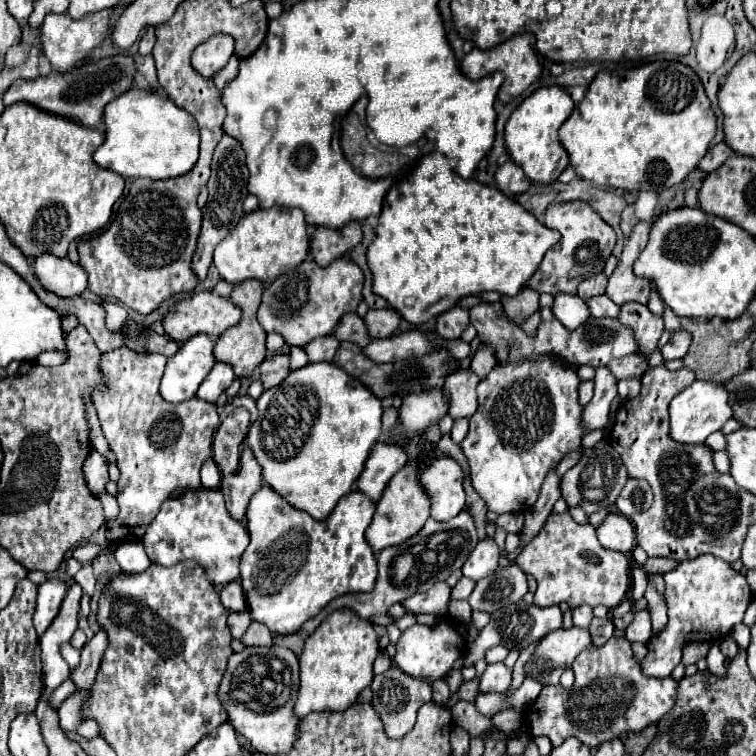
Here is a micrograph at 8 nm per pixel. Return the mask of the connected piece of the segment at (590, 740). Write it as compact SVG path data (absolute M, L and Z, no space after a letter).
M610 637L602 647L580 653L574 665L576 681L570 689L546 685L538 699L526 709L526 725L532 737L546 735L558 747L566 737L578 737L586 747L596 749L602 741L624 731L642 731L660 721L676 701L678 681L674 677L648 677L634 659L632 643L626 637Z

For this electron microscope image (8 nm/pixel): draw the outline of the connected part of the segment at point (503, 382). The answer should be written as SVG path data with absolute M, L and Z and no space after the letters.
M526 357L516 363L496 365L488 377L478 383L478 409L470 417L470 431L460 449L468 457L472 471L472 485L496 513L524 513L528 511L544 483L544 477L570 453L582 449L586 429L582 425L584 407L578 403L580 377L574 367L554 361L552 357Z

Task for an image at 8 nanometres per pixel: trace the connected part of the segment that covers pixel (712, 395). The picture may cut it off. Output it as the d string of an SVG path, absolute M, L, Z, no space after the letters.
M696 379L670 403L670 435L678 443L704 443L708 435L720 431L722 425L732 419L732 407L728 399L728 389L724 383L700 381Z

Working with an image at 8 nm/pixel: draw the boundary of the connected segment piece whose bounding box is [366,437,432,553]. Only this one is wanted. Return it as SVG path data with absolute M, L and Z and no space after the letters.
M416 437L411 441L407 448L409 457L408 463L392 477L392 481L388 483L388 487L384 489L384 495L378 501L376 513L372 523L366 529L366 541L370 543L370 547L378 553L384 547L392 547L392 545L400 545L406 539L410 539L414 533L418 533L422 529L422 525L426 523L426 519L430 517L430 507L432 501L428 497L428 493L424 493L424 487L420 487L420 473L416 467L415 458L417 456L417 444L420 437Z

